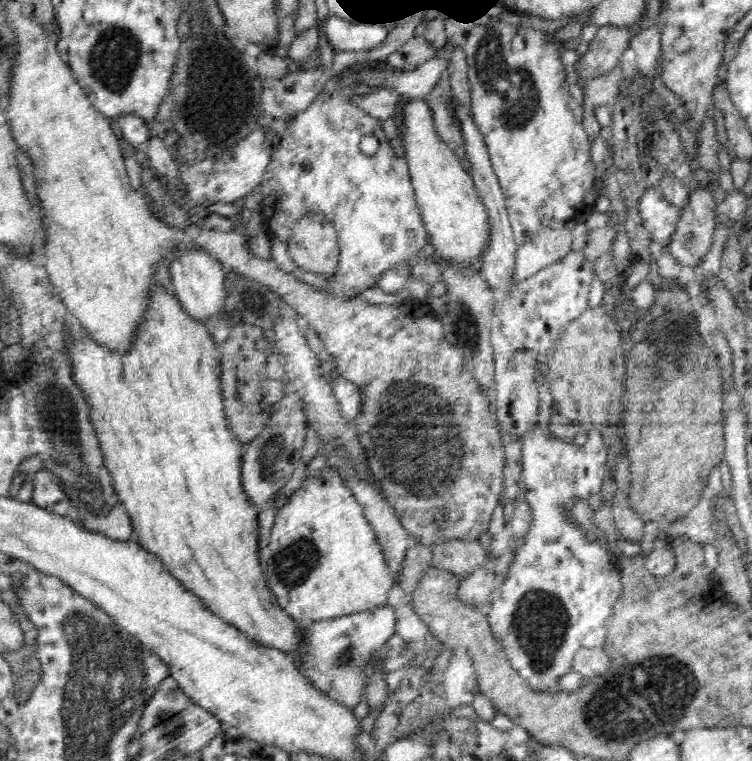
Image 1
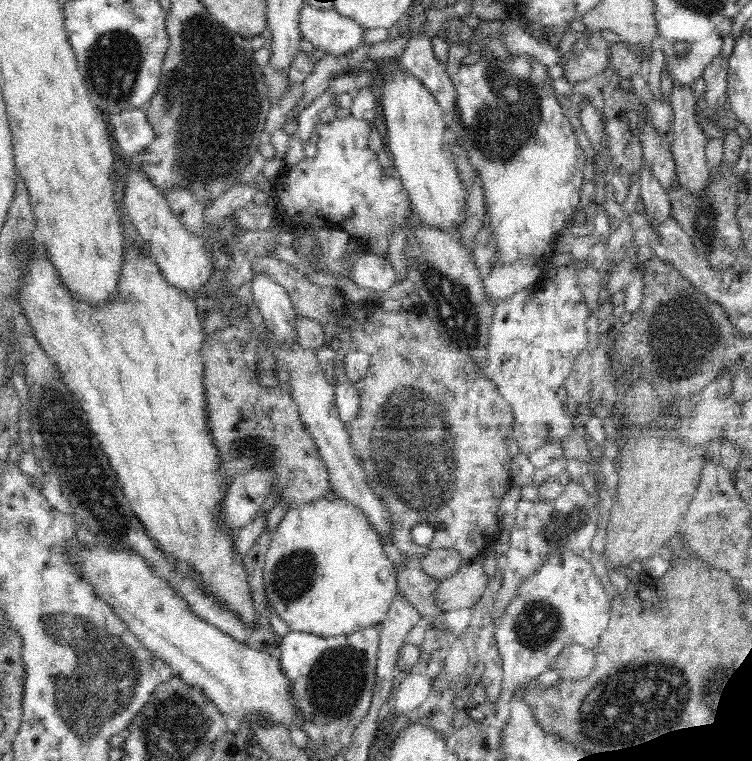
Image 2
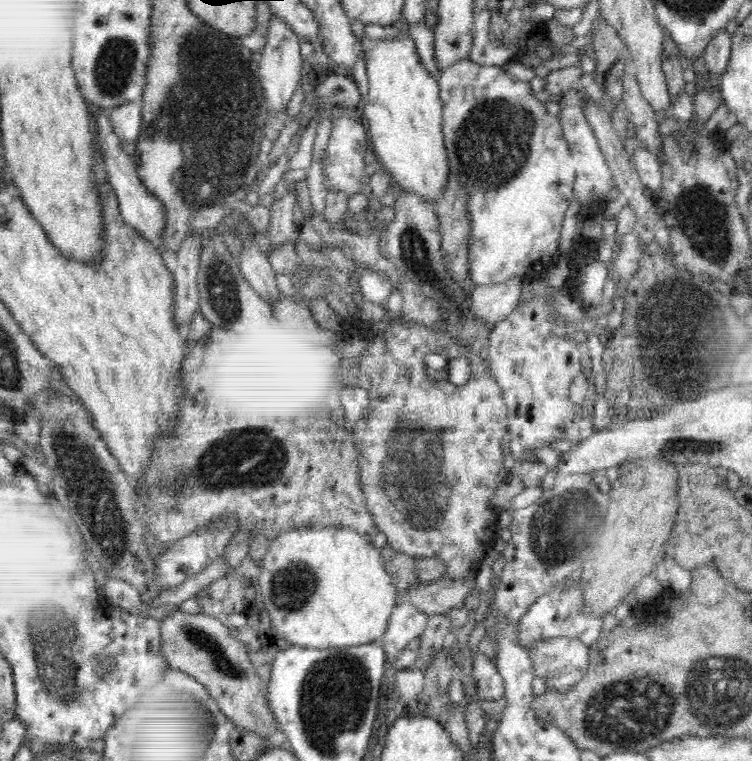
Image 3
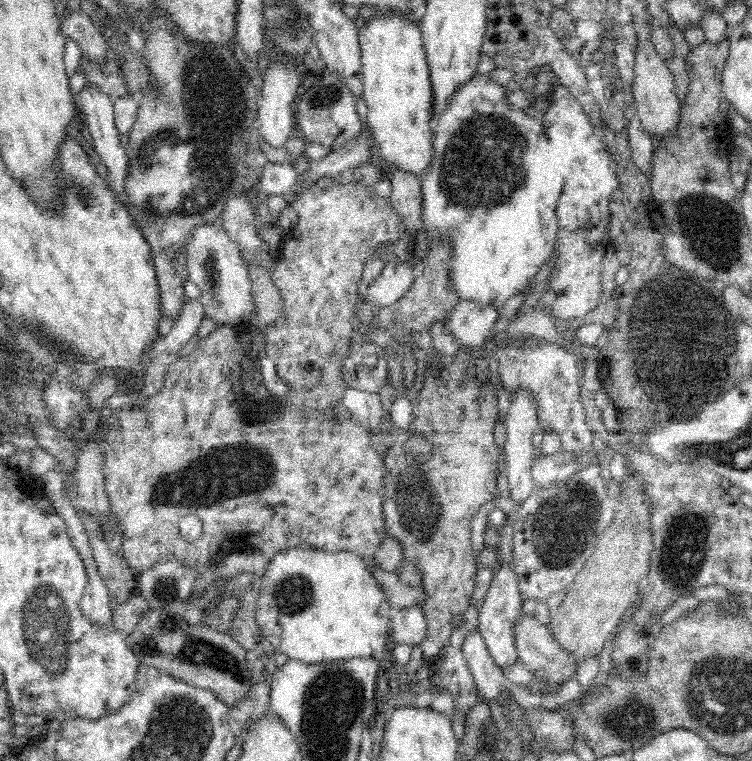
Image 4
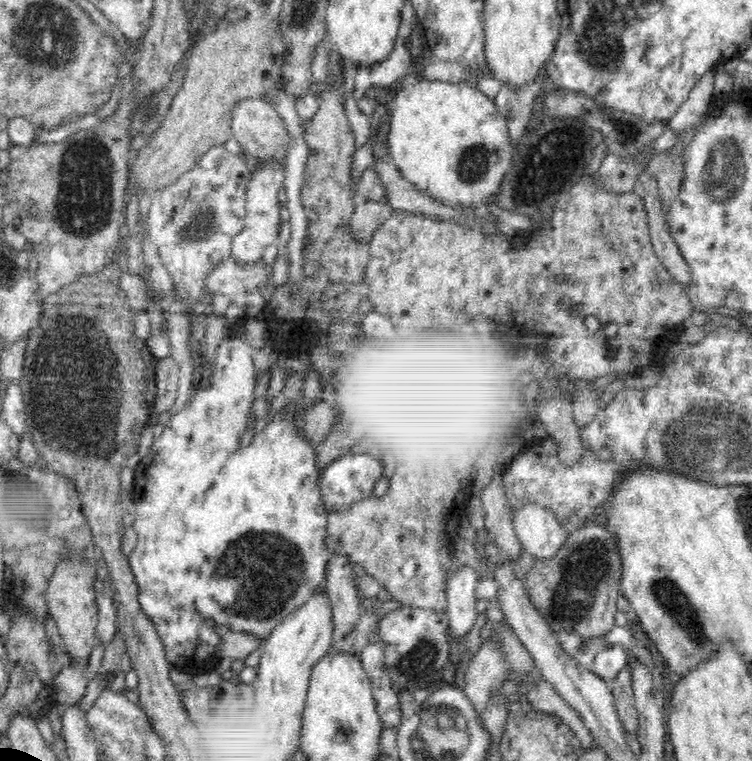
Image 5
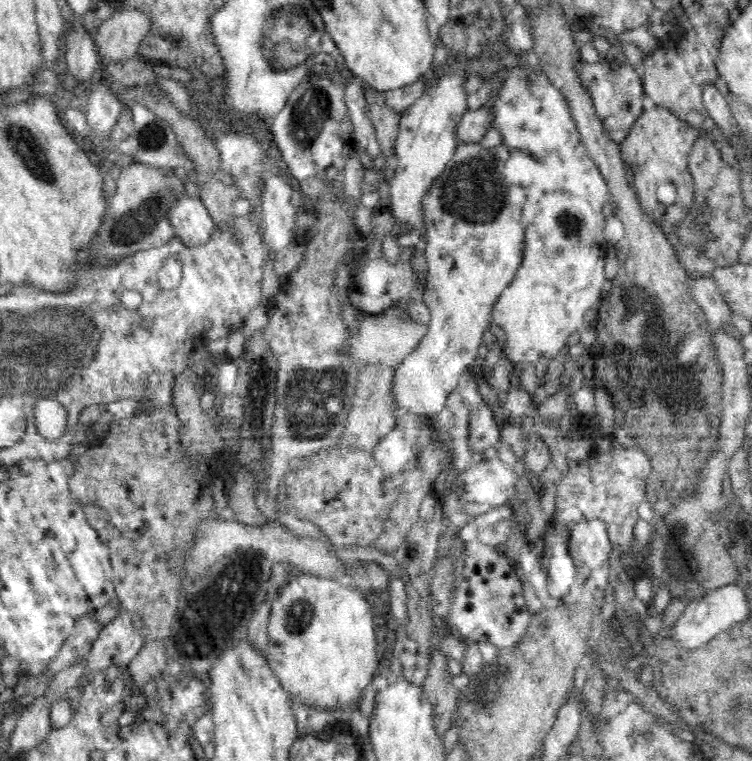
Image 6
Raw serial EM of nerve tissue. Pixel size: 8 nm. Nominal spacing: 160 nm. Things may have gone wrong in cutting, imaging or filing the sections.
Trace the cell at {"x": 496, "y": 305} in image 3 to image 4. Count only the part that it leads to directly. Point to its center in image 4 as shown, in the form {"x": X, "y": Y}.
{"x": 471, "y": 323}

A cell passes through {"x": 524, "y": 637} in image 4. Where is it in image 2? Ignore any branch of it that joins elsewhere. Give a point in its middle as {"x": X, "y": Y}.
{"x": 576, "y": 662}

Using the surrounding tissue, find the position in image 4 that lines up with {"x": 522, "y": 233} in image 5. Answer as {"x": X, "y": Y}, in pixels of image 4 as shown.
{"x": 241, "y": 538}

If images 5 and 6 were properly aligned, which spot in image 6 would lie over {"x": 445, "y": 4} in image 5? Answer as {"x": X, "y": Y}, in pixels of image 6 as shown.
{"x": 334, "y": 760}

